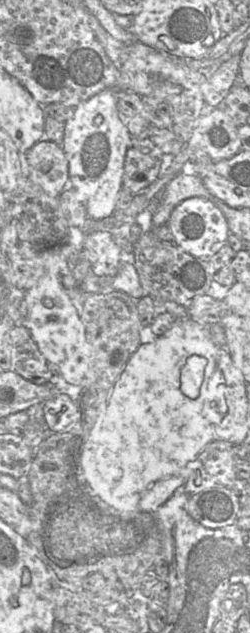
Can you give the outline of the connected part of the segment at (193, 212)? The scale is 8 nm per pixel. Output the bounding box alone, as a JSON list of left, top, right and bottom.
[166,197,230,259]

